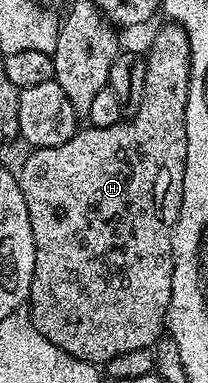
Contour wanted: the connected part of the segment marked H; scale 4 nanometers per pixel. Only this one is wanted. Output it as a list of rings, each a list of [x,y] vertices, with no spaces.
[[[167,22],[154,35],[150,43],[150,52],[145,52],[146,72],[144,73],[144,93],[140,97],[140,109],[132,116],[123,118],[122,122],[107,127],[83,126],[64,145],[55,147],[39,147],[31,150],[30,156],[22,163],[22,172],[16,178],[24,193],[24,201],[28,205],[28,217],[32,225],[32,241],[36,249],[36,265],[32,273],[32,285],[28,310],[30,319],[36,329],[52,345],[64,349],[72,357],[85,363],[107,365],[113,358],[132,350],[154,347],[164,335],[168,323],[170,298],[172,297],[172,273],[174,272],[174,250],[172,237],[174,226],[182,204],[182,182],[184,181],[184,165],[188,153],[186,140],[186,105],[190,102],[190,46],[184,29],[176,23]]]

